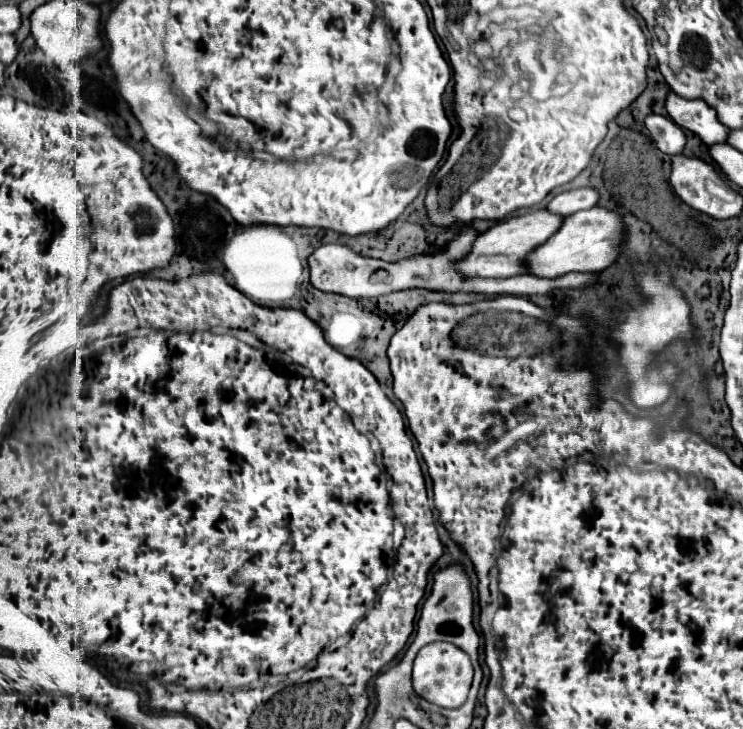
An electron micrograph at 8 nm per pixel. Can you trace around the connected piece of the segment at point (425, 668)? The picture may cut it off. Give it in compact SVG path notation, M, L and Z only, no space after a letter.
M431 643L417 653L413 663L413 689L441 707L459 707L465 703L473 679L469 655L451 643Z

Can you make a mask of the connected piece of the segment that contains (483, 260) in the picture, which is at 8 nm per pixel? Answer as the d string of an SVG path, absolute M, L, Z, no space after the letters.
M545 209L501 221L501 223L493 225L491 229L487 229L485 233L481 233L473 241L471 251L455 265L455 269L465 279L473 279L473 277L485 277L485 279L491 277L491 279L495 279L495 277L519 275L519 273L525 271L525 267L523 267L525 255L529 251L533 251L537 245L543 245L561 227L561 223L563 223L563 217L553 215Z

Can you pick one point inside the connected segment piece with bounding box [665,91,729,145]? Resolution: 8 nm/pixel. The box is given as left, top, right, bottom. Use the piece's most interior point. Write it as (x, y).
(695, 115)

